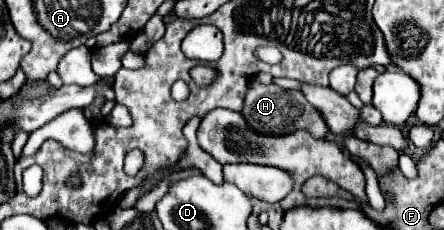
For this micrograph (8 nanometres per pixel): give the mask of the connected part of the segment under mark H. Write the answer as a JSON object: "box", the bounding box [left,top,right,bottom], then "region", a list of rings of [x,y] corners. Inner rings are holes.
{"box":[243,83,329,137],"region":[[[251,83],[245,95],[245,107],[243,107],[243,117],[247,123],[261,133],[271,133],[271,135],[285,135],[297,129],[309,131],[313,137],[325,137],[329,133],[327,123],[323,121],[321,113],[303,97],[301,91],[285,91],[277,85],[261,85],[261,83]]]}

